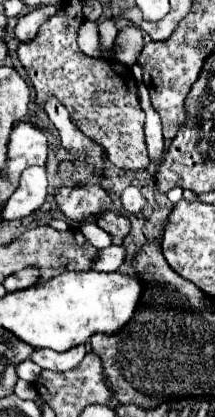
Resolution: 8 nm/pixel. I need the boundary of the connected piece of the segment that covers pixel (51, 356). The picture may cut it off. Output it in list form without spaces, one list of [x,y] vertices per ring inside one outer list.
[[[74,347],[70,351],[64,353],[56,353],[56,351],[46,351],[46,349],[34,349],[30,359],[42,367],[42,369],[50,369],[50,371],[68,371],[74,369],[86,355],[84,347]]]

